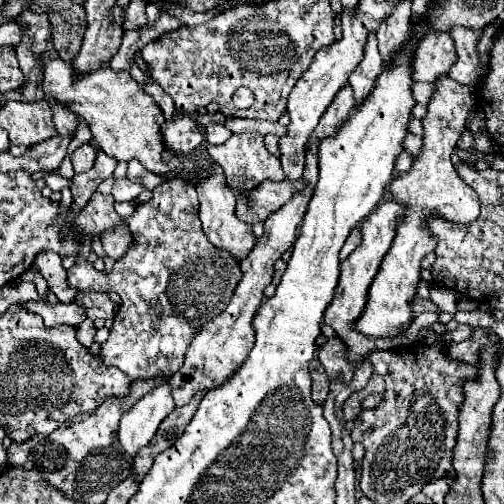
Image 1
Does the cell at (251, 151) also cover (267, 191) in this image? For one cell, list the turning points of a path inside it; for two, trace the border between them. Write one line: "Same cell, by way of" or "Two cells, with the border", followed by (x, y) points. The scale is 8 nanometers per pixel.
Two cells, with the border (238, 194), (241, 194), (242, 192), (247, 192), (248, 190), (253, 190), (266, 180), (279, 182), (285, 179)

